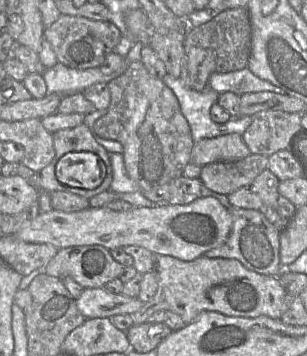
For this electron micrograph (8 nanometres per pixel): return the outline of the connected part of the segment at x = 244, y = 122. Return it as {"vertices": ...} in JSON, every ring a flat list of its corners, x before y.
{"vertices":[[168,73,162,81,173,91,178,99,180,109,190,126,192,139,195,142,203,138,237,133,242,135,252,121,252,116,231,117,224,123,216,123,210,117,210,108,217,102,219,93,210,87,204,91,189,89,179,77]]}

